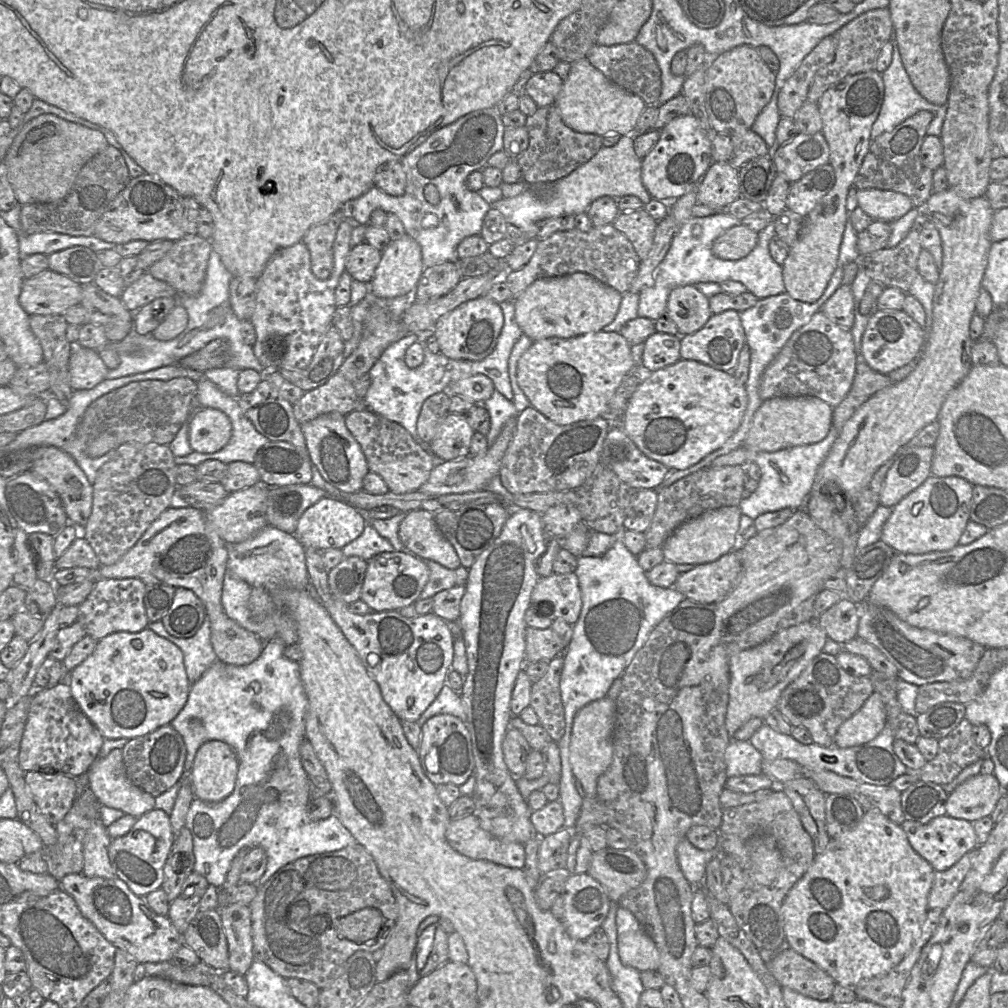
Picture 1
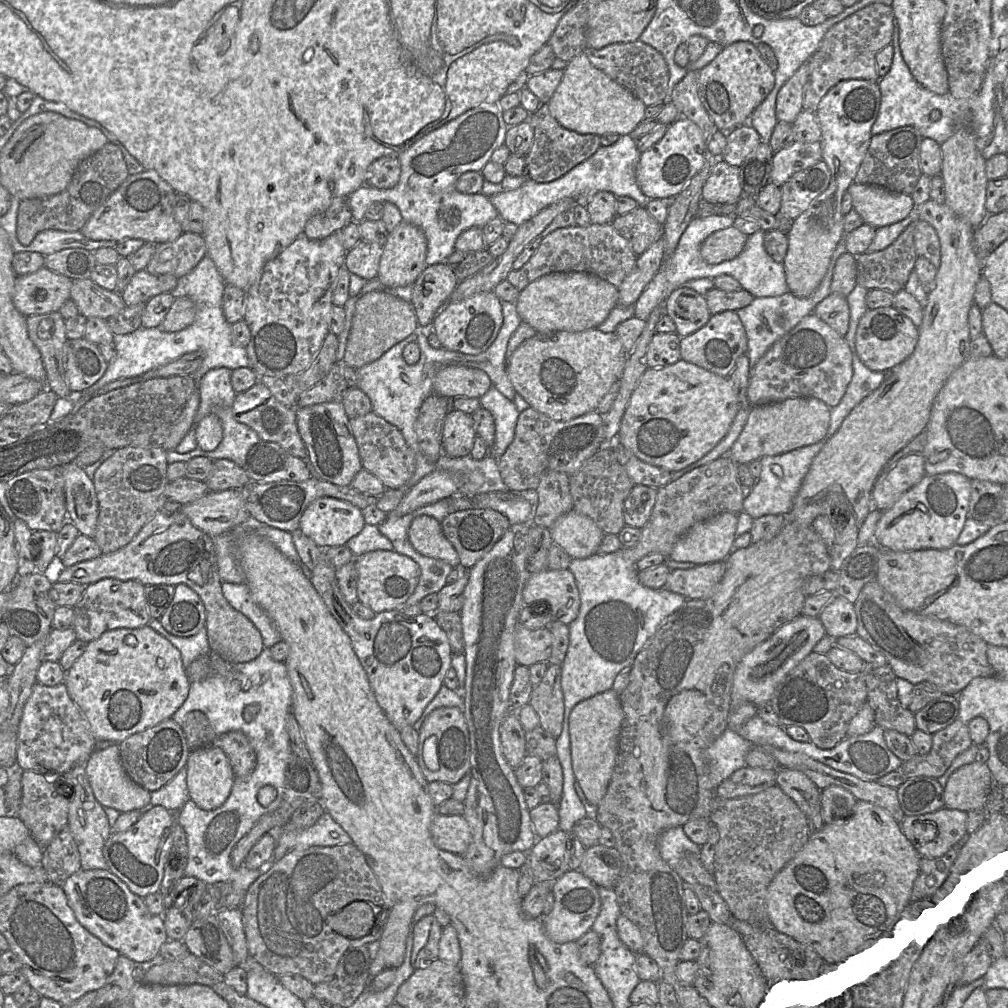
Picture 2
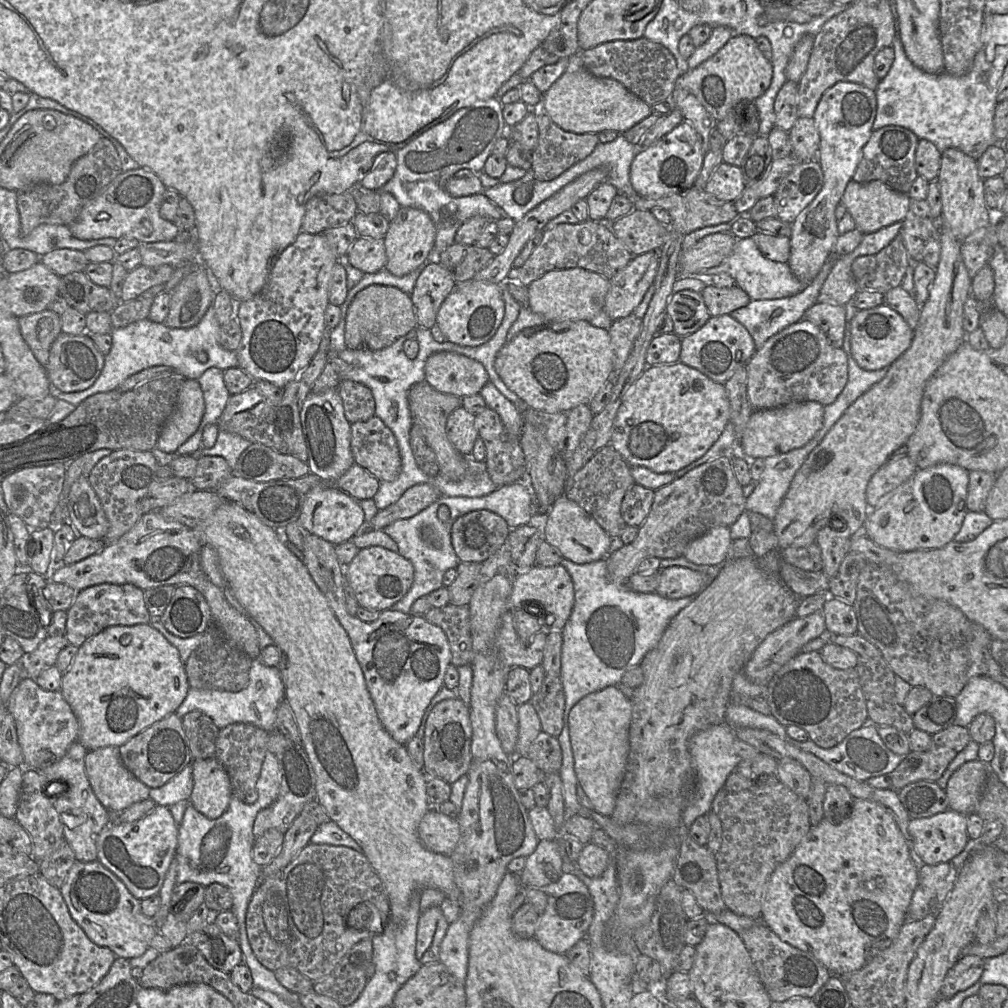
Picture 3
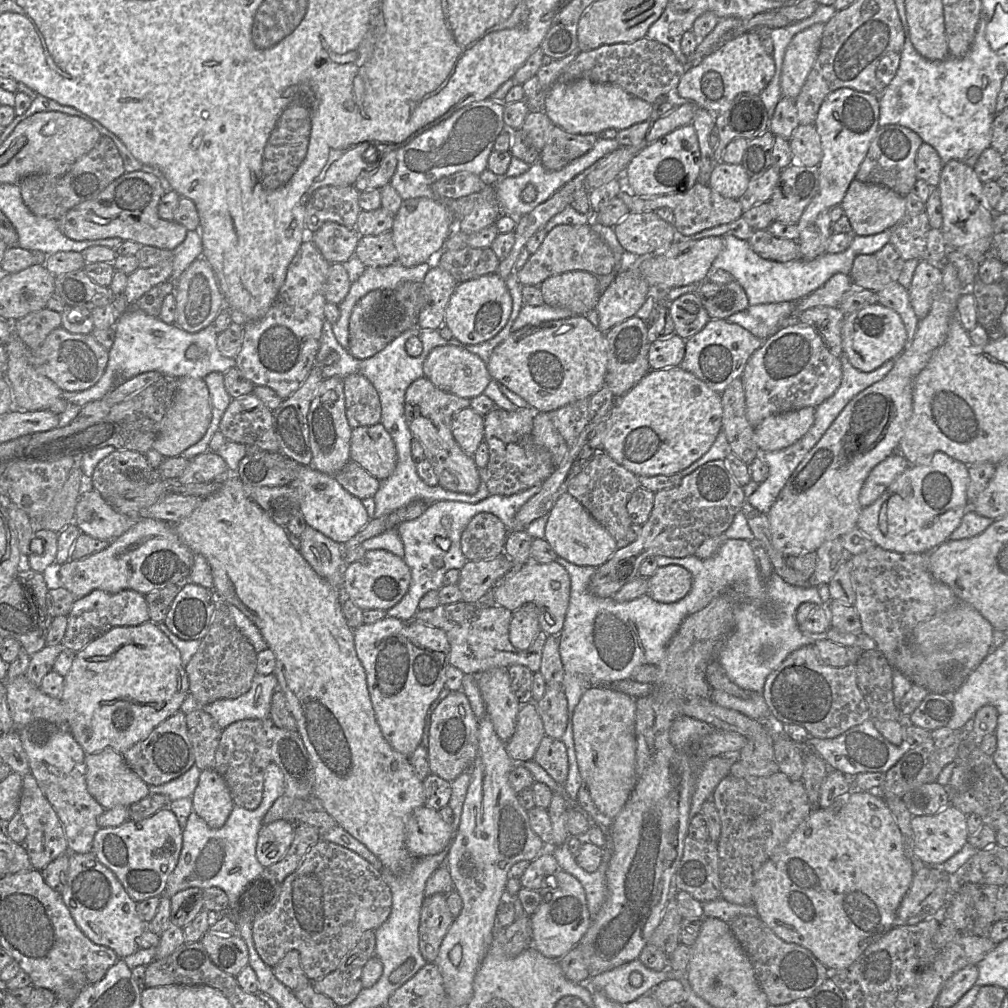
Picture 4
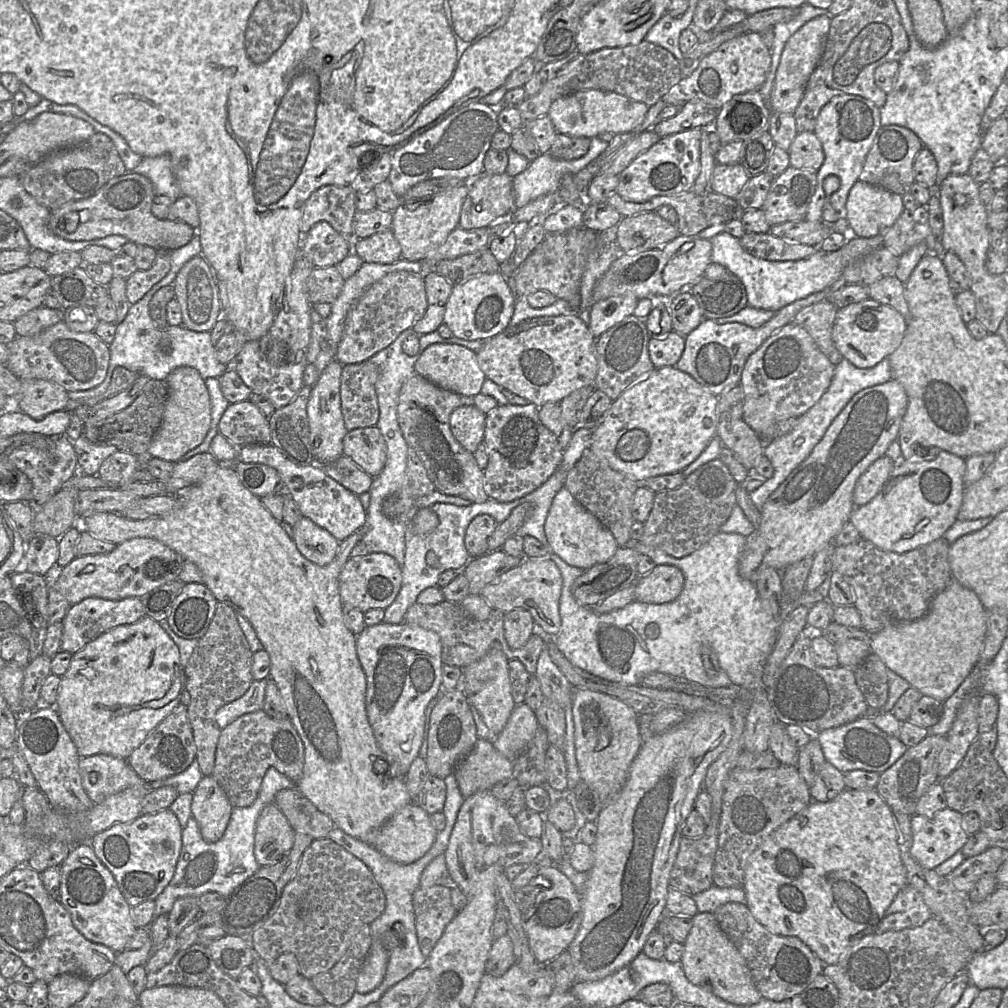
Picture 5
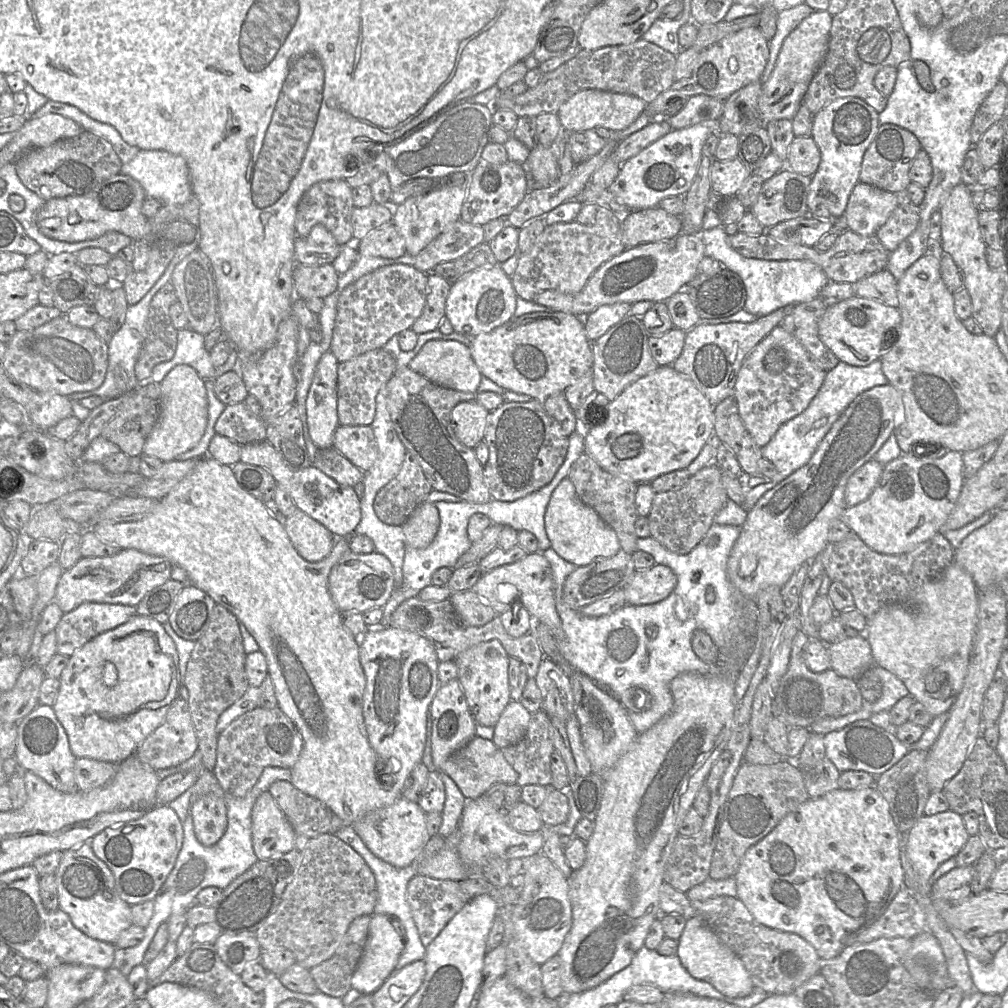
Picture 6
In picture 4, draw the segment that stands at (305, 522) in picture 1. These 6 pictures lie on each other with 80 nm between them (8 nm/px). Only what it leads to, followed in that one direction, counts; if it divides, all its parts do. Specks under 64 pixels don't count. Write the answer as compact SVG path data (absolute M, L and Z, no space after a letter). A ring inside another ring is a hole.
M302 466L290 485L298 492L299 510L306 524L340 545L350 540L369 522L362 501L346 491L334 476L319 472L312 466Z

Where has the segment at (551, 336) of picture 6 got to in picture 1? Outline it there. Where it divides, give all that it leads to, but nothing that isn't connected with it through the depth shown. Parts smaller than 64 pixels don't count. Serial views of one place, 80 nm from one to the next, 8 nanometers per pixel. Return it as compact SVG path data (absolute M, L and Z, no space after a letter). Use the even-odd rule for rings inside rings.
M589 332L572 338L533 341L517 364L517 383L530 405L558 425L608 416L608 404L622 381L638 366L638 352L619 332Z

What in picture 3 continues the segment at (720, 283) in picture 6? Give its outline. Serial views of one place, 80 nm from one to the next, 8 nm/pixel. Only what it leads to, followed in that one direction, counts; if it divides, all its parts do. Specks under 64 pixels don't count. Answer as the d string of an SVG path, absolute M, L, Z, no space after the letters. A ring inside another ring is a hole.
M708 282L701 294L711 316L730 314L751 301L749 295L737 285L716 287Z

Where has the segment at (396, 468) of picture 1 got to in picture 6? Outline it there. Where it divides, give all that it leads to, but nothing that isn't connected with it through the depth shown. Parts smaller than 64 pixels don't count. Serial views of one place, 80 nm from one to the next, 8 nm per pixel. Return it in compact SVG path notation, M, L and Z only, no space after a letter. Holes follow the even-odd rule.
M339 425L334 432L332 447L364 473L378 456L377 442L370 425Z

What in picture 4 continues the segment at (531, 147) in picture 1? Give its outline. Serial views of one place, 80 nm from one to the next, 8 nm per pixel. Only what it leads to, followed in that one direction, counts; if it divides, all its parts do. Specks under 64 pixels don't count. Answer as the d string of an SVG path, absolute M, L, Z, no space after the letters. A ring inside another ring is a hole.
M553 124L539 160L547 170L560 170L590 151L596 140L595 134L572 134Z

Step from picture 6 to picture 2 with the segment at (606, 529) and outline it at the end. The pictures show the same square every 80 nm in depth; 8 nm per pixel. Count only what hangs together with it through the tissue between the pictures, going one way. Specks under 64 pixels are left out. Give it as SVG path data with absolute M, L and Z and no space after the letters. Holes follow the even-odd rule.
M574 509L560 516L551 527L554 543L572 559L597 554L605 533L588 516Z

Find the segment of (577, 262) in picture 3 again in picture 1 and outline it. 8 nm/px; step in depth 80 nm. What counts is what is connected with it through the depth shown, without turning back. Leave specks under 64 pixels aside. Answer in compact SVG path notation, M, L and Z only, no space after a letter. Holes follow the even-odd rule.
M612 224L592 227L584 232L576 228L557 231L539 240L531 259L516 271L504 271L502 279L512 292L512 300L534 281L545 277L559 277L575 272L584 272L600 282L614 288L621 294L629 292L632 281L637 275L640 259L629 239Z

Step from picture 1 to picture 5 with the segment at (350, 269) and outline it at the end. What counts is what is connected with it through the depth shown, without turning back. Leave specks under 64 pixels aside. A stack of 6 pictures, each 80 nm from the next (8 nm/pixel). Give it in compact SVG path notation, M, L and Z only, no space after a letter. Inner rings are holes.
M392 229L354 239L354 252L366 263L391 264L401 259L401 246Z

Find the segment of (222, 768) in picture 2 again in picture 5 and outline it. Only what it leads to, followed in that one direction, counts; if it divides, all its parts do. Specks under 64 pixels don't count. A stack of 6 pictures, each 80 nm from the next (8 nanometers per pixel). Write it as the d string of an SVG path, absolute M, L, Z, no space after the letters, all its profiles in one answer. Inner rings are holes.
M203 776L193 792L191 813L206 842L214 843L222 838L233 807L217 780Z

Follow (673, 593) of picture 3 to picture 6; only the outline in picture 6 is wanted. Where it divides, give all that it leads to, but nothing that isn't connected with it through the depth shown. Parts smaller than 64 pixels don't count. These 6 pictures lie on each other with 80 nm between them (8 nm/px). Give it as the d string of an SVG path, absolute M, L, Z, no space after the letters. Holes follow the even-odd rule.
M654 564L646 570L636 571L625 586L627 604L647 605L666 599L675 589L678 579L671 568Z

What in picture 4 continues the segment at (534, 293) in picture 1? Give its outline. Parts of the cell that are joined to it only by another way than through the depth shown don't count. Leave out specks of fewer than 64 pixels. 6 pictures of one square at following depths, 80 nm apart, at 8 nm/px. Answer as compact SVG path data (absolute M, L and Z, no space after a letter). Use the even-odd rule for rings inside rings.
M580 270L551 276L544 280L539 287L544 304L569 309L574 315L585 316L589 311L596 309L602 294L598 277L590 272Z

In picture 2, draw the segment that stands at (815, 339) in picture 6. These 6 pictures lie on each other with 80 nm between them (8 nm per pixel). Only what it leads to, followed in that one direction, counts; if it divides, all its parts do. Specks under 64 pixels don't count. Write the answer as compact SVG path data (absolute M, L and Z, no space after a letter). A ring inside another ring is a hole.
M830 293L817 304L813 313L844 337L849 325L849 307L846 297Z

